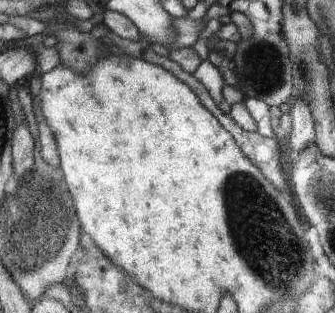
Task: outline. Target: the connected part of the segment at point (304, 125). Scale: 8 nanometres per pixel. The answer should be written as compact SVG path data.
M291 100L290 119L292 119L292 132L289 133L284 141L290 143L292 155L298 157L308 145L315 141L314 119L306 103Z

